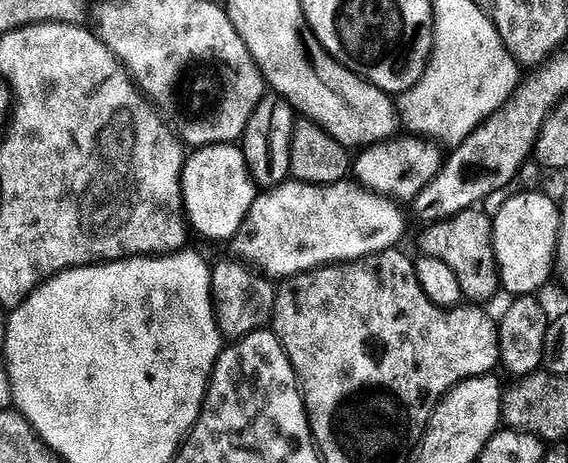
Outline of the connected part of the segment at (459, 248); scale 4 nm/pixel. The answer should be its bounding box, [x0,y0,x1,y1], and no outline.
[420,208,501,304]

